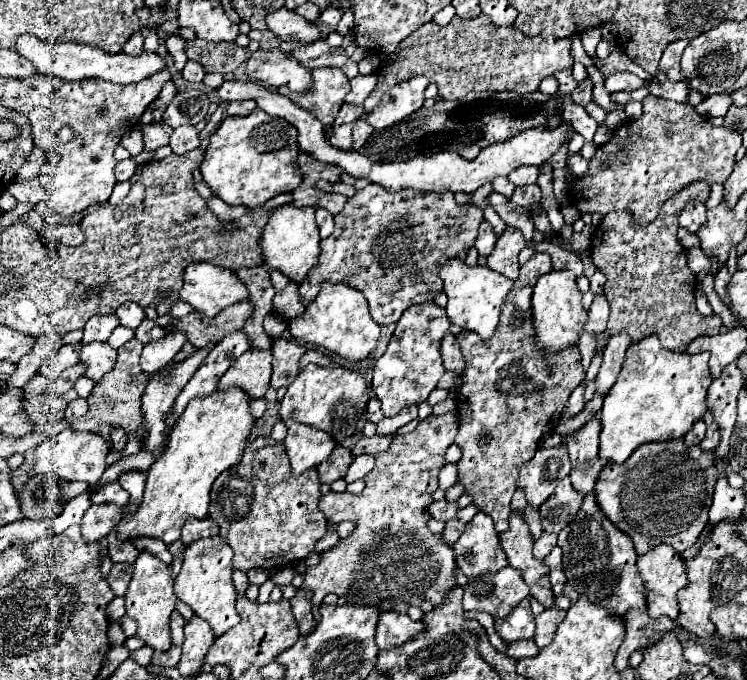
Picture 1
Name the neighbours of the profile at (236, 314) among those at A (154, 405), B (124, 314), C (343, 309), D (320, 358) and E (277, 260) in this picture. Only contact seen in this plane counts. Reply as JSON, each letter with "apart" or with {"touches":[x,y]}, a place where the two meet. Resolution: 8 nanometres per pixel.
{"A":{"touches":[205,346]},"B":"apart","C":"apart","D":"apart","E":"apart"}

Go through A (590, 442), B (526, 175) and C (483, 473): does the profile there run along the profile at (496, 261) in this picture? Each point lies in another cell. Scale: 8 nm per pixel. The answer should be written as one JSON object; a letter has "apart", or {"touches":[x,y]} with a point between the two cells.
{"A":"apart","B":"apart","C":{"touches":[518,274]}}

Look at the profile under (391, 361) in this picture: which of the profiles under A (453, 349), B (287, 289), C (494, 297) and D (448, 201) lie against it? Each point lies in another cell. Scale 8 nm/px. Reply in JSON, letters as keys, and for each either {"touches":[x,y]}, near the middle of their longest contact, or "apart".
{"A":{"touches":[440,353]},"B":"apart","C":{"touches":[447,315]},"D":{"touches":[411,306]}}

